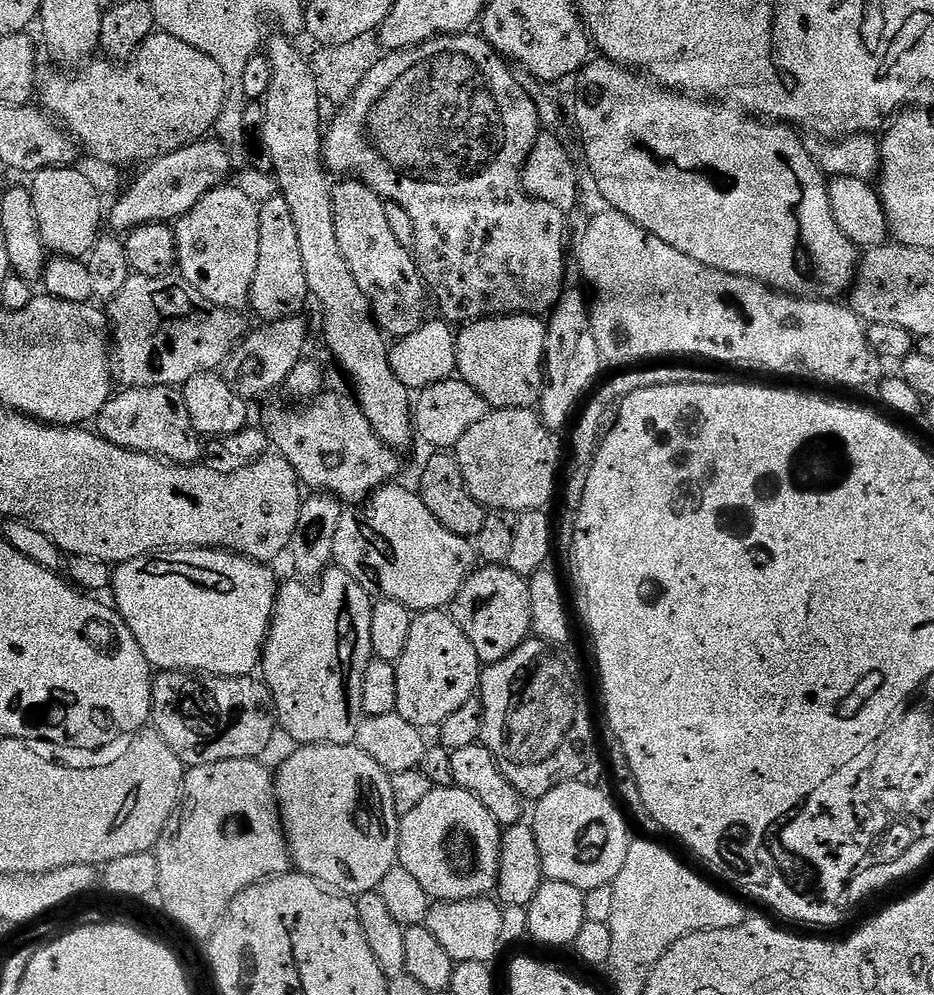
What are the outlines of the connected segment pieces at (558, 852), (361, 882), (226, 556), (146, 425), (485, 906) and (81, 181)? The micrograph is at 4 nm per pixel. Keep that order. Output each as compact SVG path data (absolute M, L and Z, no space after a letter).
M579 779L570 780L567 784L560 784L554 790L550 790L550 794L546 794L541 800L535 801L536 813L530 816L530 823L538 842L538 854L542 854L542 870L545 877L554 882L566 882L587 893L595 887L611 885L612 881L618 878L626 862L630 843L630 835L628 836L630 824L611 795L608 797L602 789L595 788L592 784L580 783L584 782Z
M355 743L305 744L295 750L274 772L280 826L288 842L291 863L325 888L349 898L377 891L382 878L397 867L400 855L402 818L394 806L391 775Z
M178 548L175 550L160 550L155 554L128 559L113 569L110 585L116 601L114 606L127 624L127 628L134 634L142 654L146 654L148 663L160 672L190 672L193 674L207 674L210 676L251 676L261 667L264 655L264 642L268 638L268 628L272 624L272 612L276 608L276 594L278 579L271 572L267 563L259 560L249 560L231 550L217 550L215 548Z
M150 386L149 388L124 388L113 394L96 416L94 428L114 446L129 448L158 456L174 464L192 466L200 456L202 437L190 422L186 398L179 387Z
M495 899L441 900L428 909L426 926L438 943L446 949L446 954L456 963L482 962L492 964L495 956L502 951L502 908Z
M76 166L43 168L31 177L30 191L38 230L49 253L57 256L87 257L101 235L102 211L99 193Z

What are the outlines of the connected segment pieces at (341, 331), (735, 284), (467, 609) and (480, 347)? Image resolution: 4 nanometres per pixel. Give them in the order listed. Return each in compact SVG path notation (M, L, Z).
M269 35L266 40L266 55L270 62L270 90L266 90L262 101L264 121L260 124L260 140L268 151L265 152L267 159L272 161L272 170L280 187L279 195L286 198L286 206L290 206L290 214L294 217L294 230L298 230L298 250L302 253L302 270L306 270L308 291L320 303L320 312L324 315L324 340L328 343L333 358L340 363L341 370L352 379L351 391L354 399L378 438L382 438L382 442L386 442L389 448L401 450L400 448L414 440L414 400L410 390L402 386L402 382L398 382L394 375L394 370L390 370L389 341L372 316L372 305L368 303L366 294L362 294L358 282L354 282L354 274L350 274L346 258L342 258L342 246L338 246L338 230L334 230L333 185L328 184L330 173L324 167L324 132L320 114L322 95L316 73L313 66L304 61L289 37L275 35Z
M603 210L588 224L580 240L580 268L592 287L590 315L594 338L605 361L632 364L651 356L705 356L724 364L757 364L784 376L841 384L844 388L879 385L886 372L885 361L872 352L868 329L851 307L831 300L789 296L745 276L735 276L702 266L682 250L666 246L642 226L620 212Z
M499 564L477 567L452 599L450 615L462 634L470 638L470 646L474 646L481 665L502 662L502 658L506 658L506 654L514 654L514 650L518 650L532 632L527 579Z
M532 314L519 316L494 316L490 320L476 320L463 325L456 332L456 371L459 379L465 380L493 409L531 408L535 409L544 393L544 351L548 329L543 319Z

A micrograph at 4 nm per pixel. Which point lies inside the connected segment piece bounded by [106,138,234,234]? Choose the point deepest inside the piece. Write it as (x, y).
(174, 183)

